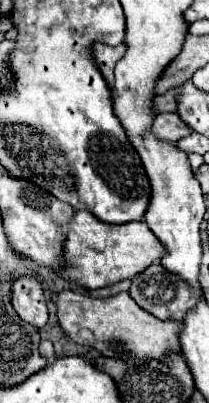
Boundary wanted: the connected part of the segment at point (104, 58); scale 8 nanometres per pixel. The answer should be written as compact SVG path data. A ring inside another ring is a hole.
M97 43L93 47L93 55L95 55L95 61L97 61L97 65L99 65L105 81L109 83L109 87L113 87L113 67L125 55L125 45L109 47L109 45Z

